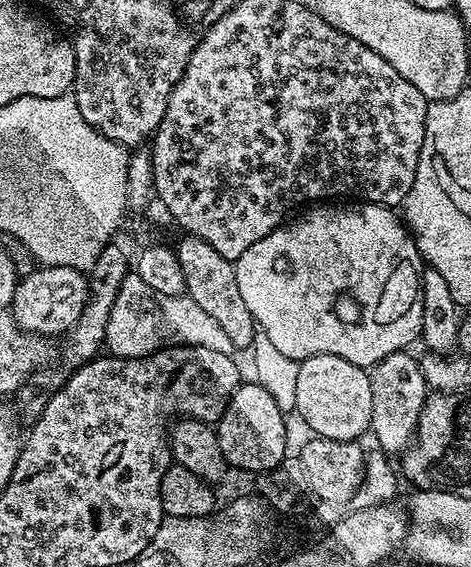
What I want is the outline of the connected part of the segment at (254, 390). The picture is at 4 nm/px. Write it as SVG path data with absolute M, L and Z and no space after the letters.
M256 383L238 385L229 400L229 406L221 413L215 428L219 447L226 462L237 469L246 469L249 473L264 475L285 460L285 421L286 414L275 403L270 392Z

